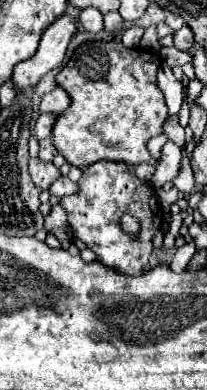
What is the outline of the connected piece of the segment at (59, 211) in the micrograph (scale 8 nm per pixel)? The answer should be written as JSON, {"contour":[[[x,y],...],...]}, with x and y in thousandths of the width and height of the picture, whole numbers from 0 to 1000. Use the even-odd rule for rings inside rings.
{"contour":[[[290,523],[251,528],[251,544],[242,544],[242,554],[222,559],[213,579],[222,579],[222,590],[232,590],[232,595],[251,595],[261,585],[309,585],[309,579],[329,579],[329,554],[319,554],[319,538],[309,538]]]}

